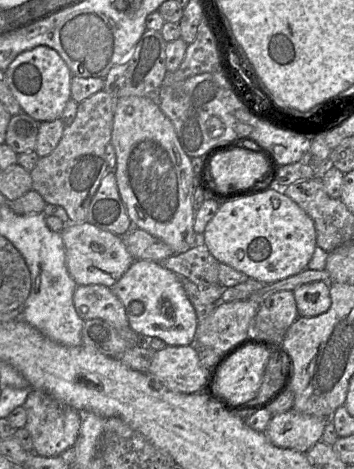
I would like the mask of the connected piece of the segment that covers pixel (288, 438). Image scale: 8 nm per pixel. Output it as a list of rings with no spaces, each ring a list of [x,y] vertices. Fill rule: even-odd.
[[[290,409],[272,416],[265,433],[278,447],[307,453],[322,439],[328,420],[329,417],[308,415]]]

